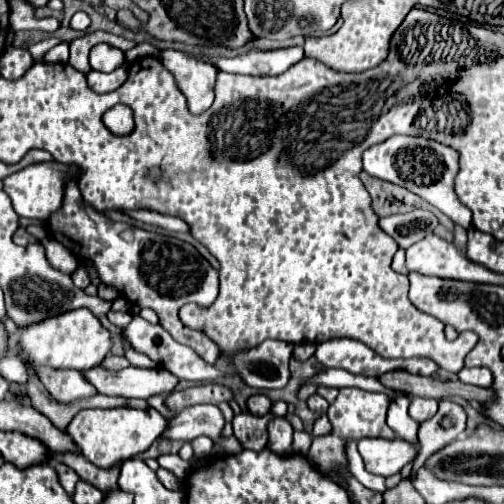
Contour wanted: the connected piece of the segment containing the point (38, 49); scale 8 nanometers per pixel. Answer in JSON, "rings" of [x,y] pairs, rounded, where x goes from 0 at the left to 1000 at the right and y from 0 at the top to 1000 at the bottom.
{"rings":[[[99,73],[99,77],[87,77],[87,81],[79,81],[79,85],[67,85],[56,101],[63,105],[67,121],[83,121],[87,109],[91,109],[111,85],[115,85],[115,77],[111,77],[111,73]]]}

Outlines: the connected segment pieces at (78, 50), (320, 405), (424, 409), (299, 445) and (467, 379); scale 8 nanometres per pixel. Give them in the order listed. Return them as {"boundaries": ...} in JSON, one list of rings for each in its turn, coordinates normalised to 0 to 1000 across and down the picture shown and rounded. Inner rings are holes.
{"boundaries":[[[[175,65],[171,73],[155,73],[139,85],[139,129],[159,141],[159,145],[175,145],[179,141],[179,125],[175,125],[175,101],[179,93],[187,93],[190,85],[198,85],[198,73],[190,73],[190,65]]],[[[619,784],[607,800],[611,800],[611,808],[615,808],[619,815],[627,815],[627,819],[647,819],[651,808],[655,808],[655,800],[651,800],[643,788],[635,788],[635,784]]],[[[817,788],[813,804],[813,827],[825,831],[829,839],[861,827],[869,815],[869,796],[865,792],[841,792],[841,788]]],[[[583,855],[583,867],[579,867],[579,891],[583,891],[583,899],[607,903],[611,891],[615,891],[615,879],[619,879],[619,863],[615,859],[607,859],[607,855]]],[[[921,728],[909,740],[909,752],[917,760],[933,760],[933,764],[948,764],[948,768],[976,768],[976,760],[980,760],[980,744],[964,728],[940,728],[940,732]]]]}

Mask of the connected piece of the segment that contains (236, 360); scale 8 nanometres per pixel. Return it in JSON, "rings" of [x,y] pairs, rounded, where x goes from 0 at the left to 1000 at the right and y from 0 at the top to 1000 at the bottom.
{"rings":[[[532,673],[504,696],[492,696],[484,704],[452,708],[452,716],[464,720],[464,736],[492,756],[500,768],[524,768],[524,772],[556,772],[567,768],[575,752],[571,716],[579,708],[583,685],[560,681],[552,673]]]}

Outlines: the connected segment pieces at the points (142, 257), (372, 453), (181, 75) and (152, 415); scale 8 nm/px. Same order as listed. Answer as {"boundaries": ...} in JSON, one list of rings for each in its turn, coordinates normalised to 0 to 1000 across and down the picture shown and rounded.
{"boundaries":[[[[147,359],[131,367],[123,415],[95,435],[95,458],[151,510],[175,506],[187,518],[198,554],[250,585],[258,601],[306,613],[317,629],[317,645],[353,681],[381,688],[421,724],[433,716],[437,688],[405,657],[369,649],[353,629],[361,605],[393,601],[401,609],[417,609],[433,585],[433,538],[389,498],[389,490],[345,470],[218,438],[206,423],[194,423],[163,395]]],[[[718,871],[710,875],[710,895],[734,938],[770,946],[790,938],[810,915],[821,915],[829,887],[798,871]]],[[[329,97],[317,109],[325,133],[349,153],[353,173],[373,196],[381,224],[409,220],[425,200],[425,165],[433,137],[421,125],[385,117],[361,101]]],[[[234,808],[234,812],[167,812],[155,823],[147,823],[147,831],[131,847],[131,859],[147,871],[147,879],[159,887],[163,903],[179,919],[202,931],[218,931],[290,895],[325,851],[329,831],[306,808],[294,812]]]]}

